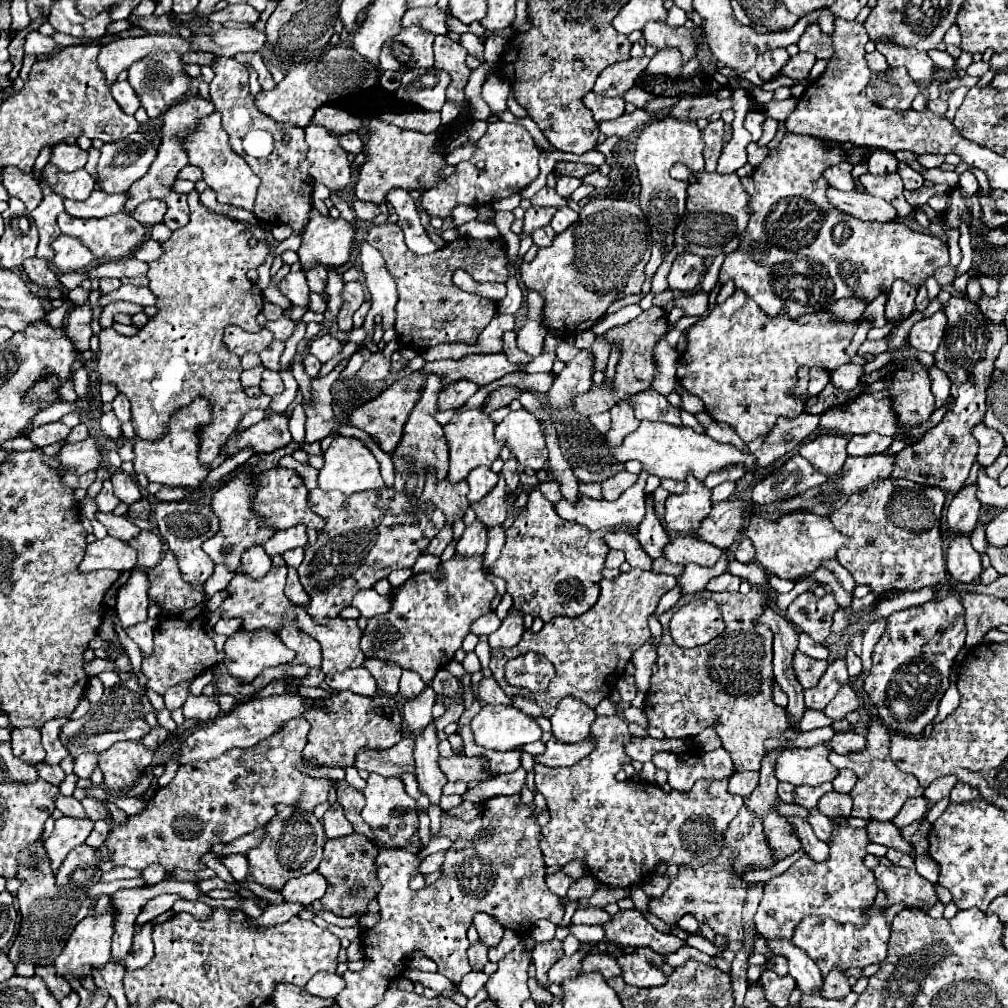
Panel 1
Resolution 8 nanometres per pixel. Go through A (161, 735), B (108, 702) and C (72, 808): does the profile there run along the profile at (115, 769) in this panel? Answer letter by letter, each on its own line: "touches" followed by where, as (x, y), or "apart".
A: touches (145, 747)
B: touches (118, 742)
C: apart

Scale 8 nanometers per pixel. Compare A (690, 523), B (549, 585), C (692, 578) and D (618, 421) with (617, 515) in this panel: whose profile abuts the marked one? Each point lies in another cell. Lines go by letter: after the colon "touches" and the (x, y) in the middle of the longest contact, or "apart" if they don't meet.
A: apart
B: touches (588, 527)
C: apart
D: apart

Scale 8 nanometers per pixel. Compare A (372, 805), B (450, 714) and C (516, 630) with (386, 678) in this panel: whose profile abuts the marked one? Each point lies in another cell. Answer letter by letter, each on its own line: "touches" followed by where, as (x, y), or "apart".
A: apart
B: apart
C: apart

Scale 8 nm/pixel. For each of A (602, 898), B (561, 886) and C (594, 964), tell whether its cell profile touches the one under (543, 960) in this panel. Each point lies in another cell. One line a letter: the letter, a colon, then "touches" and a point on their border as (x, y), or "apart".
A: apart
B: apart
C: apart

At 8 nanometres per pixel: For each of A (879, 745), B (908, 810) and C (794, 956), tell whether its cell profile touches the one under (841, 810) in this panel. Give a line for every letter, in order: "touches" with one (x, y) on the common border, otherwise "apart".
A: touches (851, 804)
B: apart
C: apart

